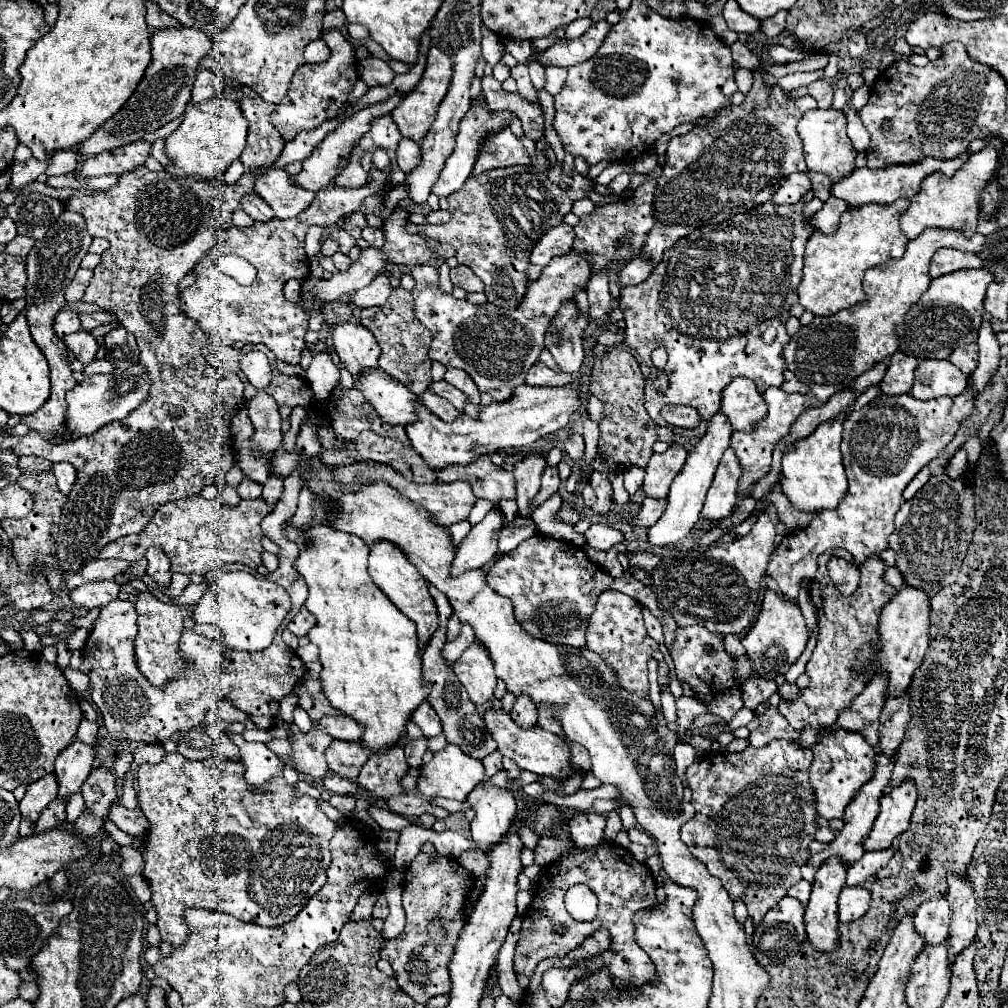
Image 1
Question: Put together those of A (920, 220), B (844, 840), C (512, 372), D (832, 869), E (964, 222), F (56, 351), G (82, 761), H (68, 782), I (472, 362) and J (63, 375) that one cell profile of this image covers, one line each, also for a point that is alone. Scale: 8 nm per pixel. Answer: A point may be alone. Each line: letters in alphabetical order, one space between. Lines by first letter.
A E
B
C I
D
F J
G H

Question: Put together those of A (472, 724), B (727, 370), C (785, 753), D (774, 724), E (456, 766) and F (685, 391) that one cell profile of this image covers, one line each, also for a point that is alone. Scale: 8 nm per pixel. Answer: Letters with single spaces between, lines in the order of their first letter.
A
B F
C
D
E

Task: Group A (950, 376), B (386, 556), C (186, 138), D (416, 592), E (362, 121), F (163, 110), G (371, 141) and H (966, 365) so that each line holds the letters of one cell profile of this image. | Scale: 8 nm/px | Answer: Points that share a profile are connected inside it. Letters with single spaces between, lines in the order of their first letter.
A
B D
C
E
F
G
H

